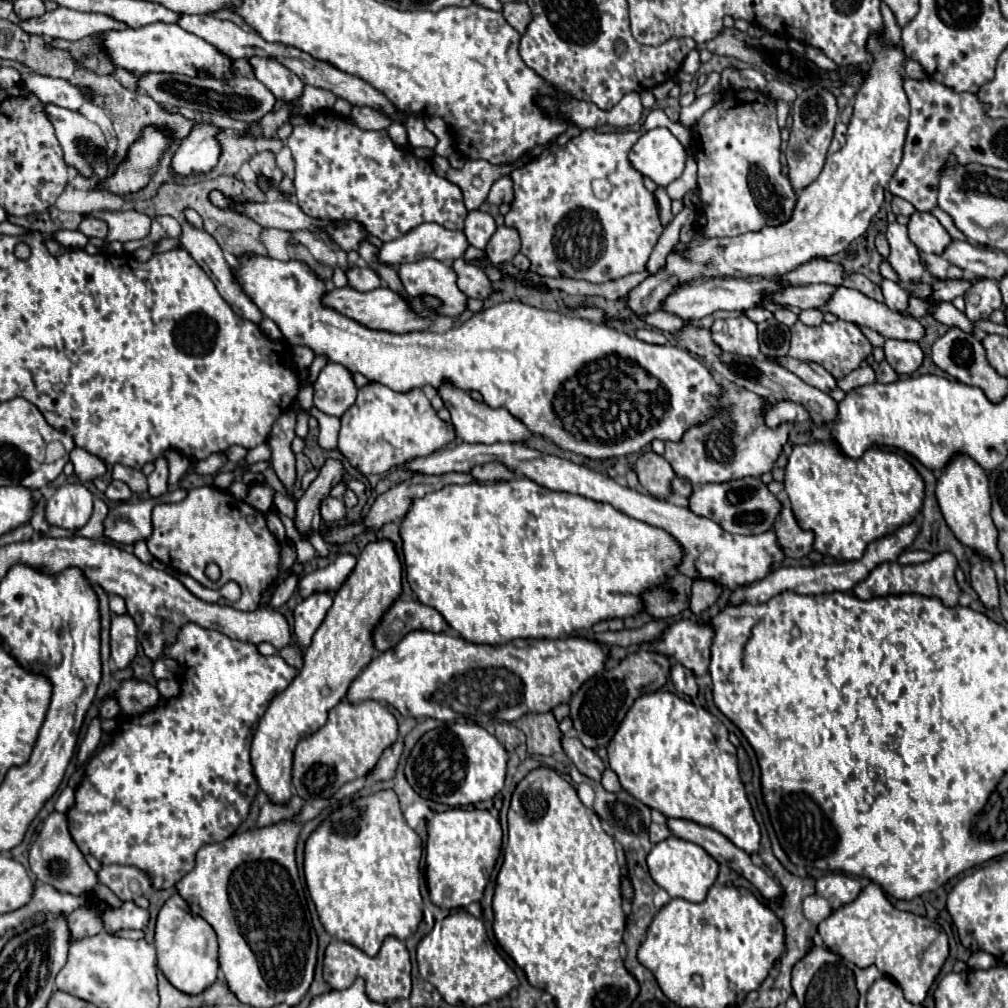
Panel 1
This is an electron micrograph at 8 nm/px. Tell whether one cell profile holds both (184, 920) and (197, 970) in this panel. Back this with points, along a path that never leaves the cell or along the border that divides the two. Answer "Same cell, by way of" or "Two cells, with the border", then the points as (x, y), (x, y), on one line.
Same cell, by way of (181, 945)

